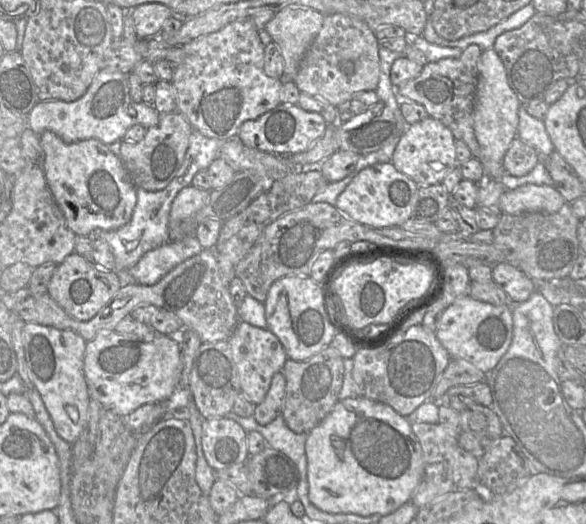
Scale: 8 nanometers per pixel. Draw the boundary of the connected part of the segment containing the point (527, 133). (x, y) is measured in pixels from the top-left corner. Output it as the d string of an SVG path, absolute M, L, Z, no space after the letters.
M523 106L519 110L517 138L534 148L545 158L555 152L554 145L546 131L544 121L528 114Z

